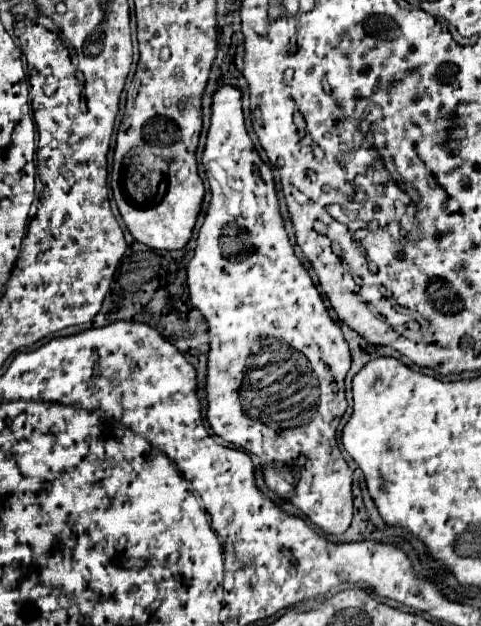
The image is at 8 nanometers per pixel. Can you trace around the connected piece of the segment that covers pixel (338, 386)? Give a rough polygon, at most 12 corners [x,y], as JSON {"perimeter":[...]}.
{"perimeter":[[241,93],[213,95],[187,267],[207,419],[329,535],[351,353]]}

